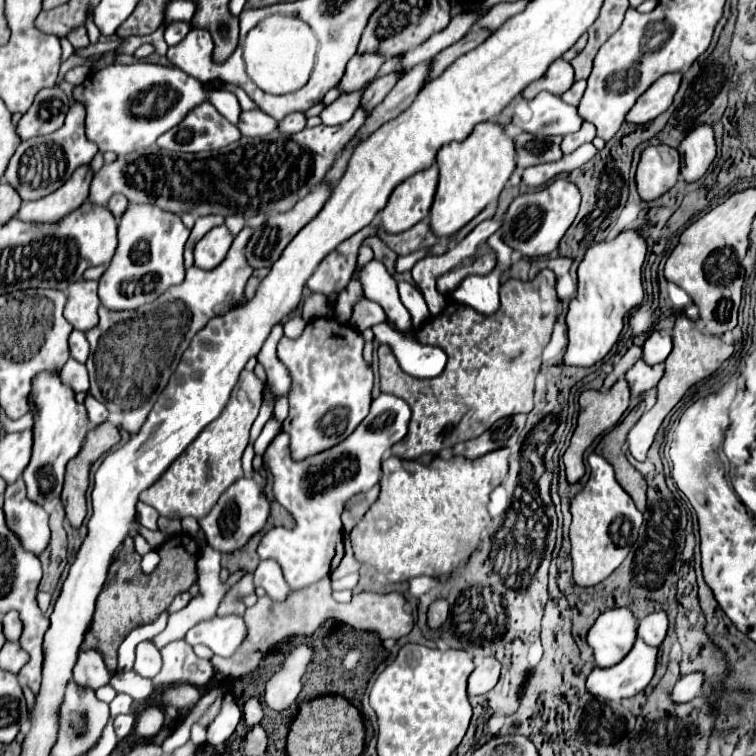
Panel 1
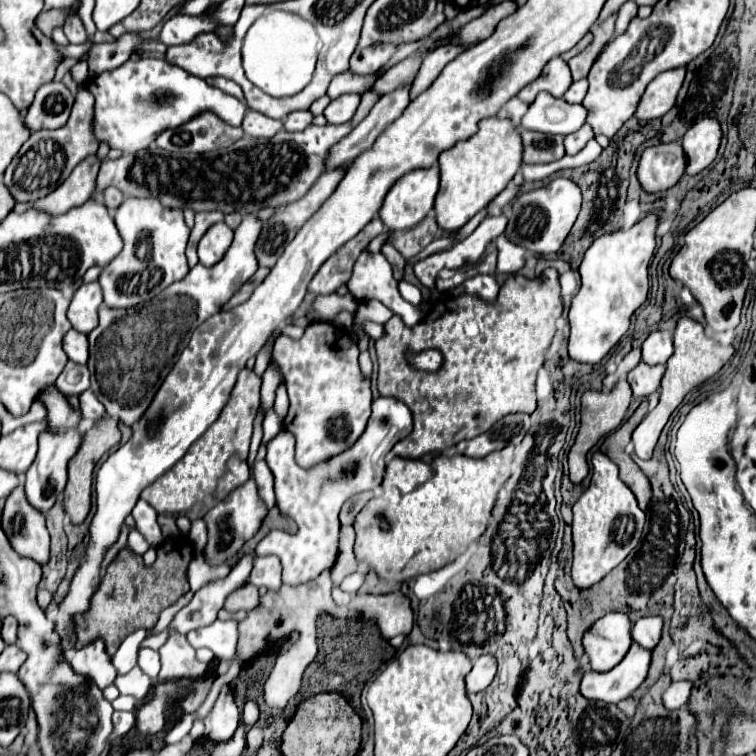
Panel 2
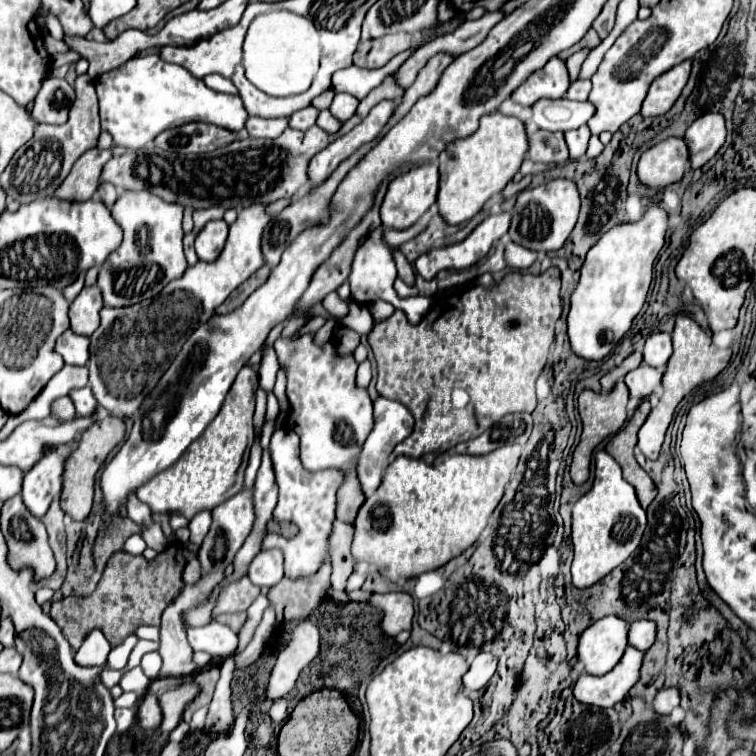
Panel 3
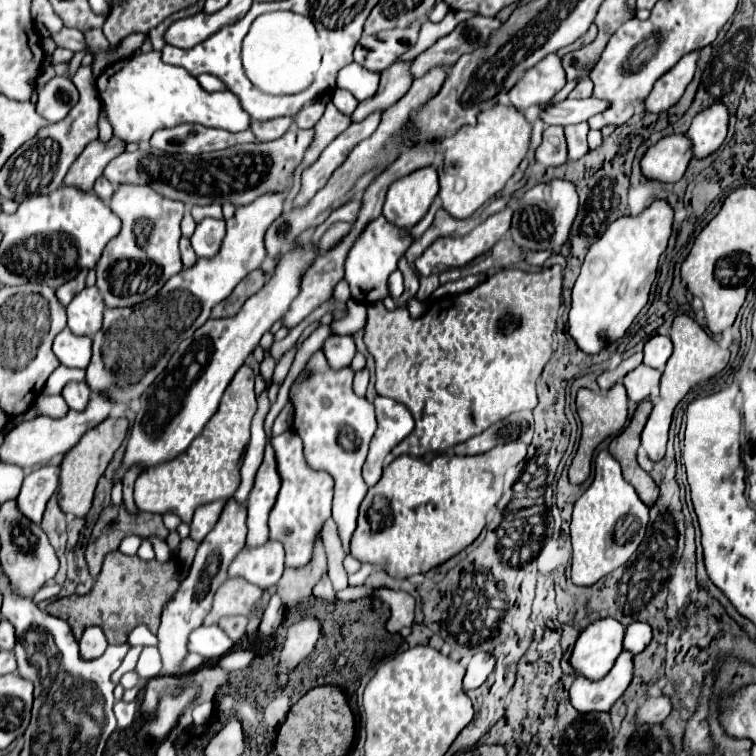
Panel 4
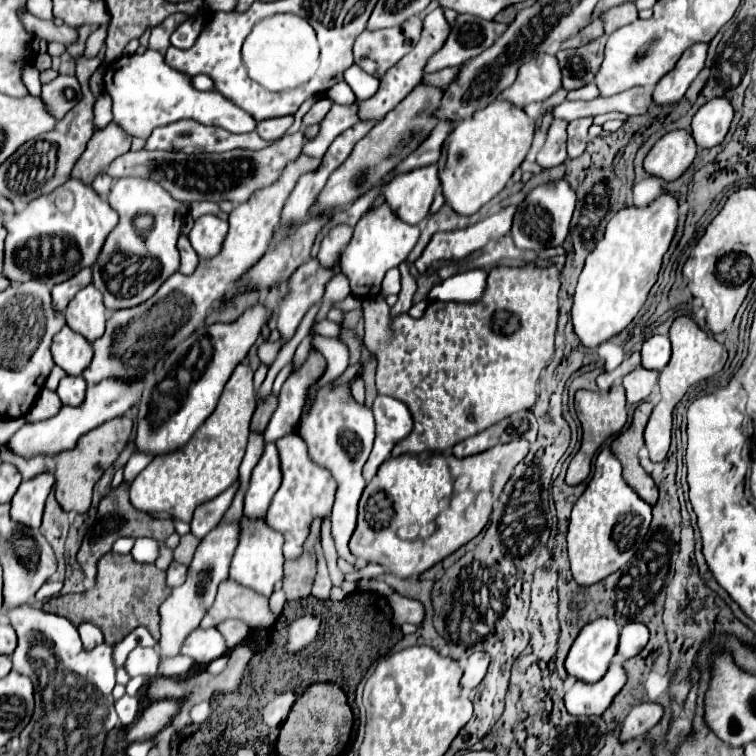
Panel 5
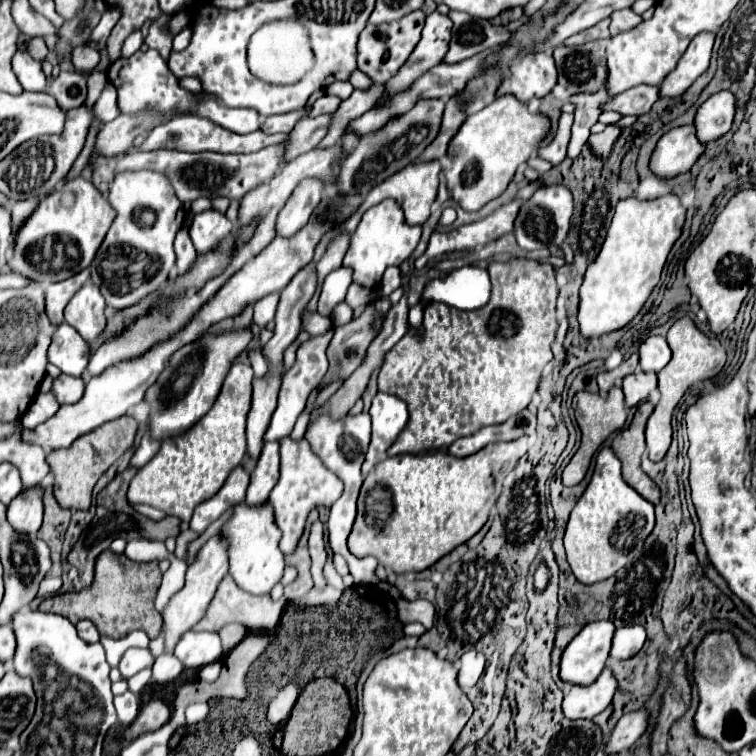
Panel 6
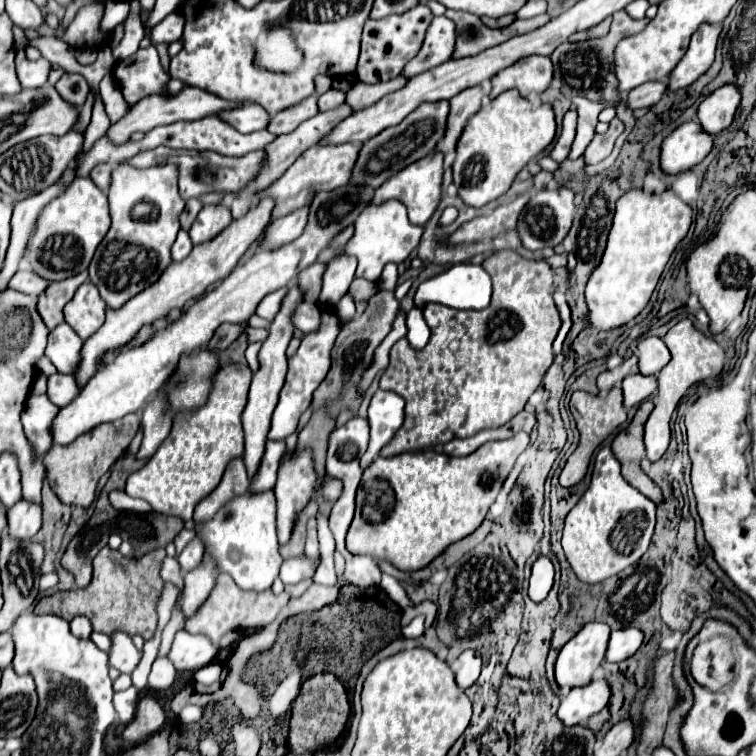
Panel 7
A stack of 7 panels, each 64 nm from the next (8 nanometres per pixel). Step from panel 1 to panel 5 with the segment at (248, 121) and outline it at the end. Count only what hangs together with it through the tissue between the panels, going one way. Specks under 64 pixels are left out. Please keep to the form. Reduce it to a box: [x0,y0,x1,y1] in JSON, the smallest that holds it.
[256,116,294,140]

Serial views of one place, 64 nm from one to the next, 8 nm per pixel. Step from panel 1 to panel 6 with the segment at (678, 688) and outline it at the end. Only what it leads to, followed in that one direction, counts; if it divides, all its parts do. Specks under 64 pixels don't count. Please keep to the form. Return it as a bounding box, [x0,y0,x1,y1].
[606,708,650,752]

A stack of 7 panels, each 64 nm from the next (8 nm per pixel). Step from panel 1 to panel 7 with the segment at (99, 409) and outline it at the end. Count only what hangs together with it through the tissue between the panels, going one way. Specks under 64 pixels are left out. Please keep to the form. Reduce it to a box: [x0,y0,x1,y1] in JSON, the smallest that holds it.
[48,374,82,406]

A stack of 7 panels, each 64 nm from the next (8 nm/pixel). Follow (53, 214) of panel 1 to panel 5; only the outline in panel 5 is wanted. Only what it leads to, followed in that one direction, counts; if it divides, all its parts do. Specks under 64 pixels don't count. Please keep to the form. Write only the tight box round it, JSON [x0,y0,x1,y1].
[70,122,132,184]

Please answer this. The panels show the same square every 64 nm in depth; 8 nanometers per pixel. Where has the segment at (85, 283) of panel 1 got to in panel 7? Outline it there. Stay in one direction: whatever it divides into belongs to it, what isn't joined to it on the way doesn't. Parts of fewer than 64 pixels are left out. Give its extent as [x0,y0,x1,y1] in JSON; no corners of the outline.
[64,282,106,340]

